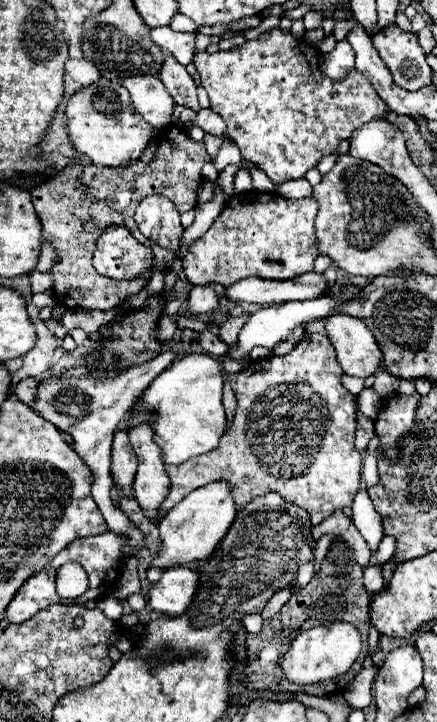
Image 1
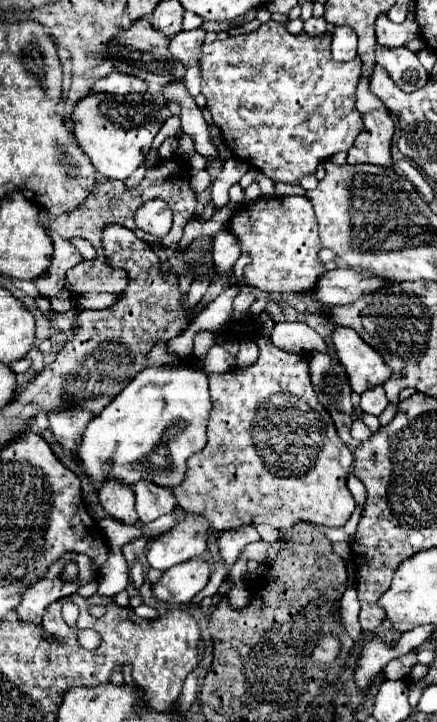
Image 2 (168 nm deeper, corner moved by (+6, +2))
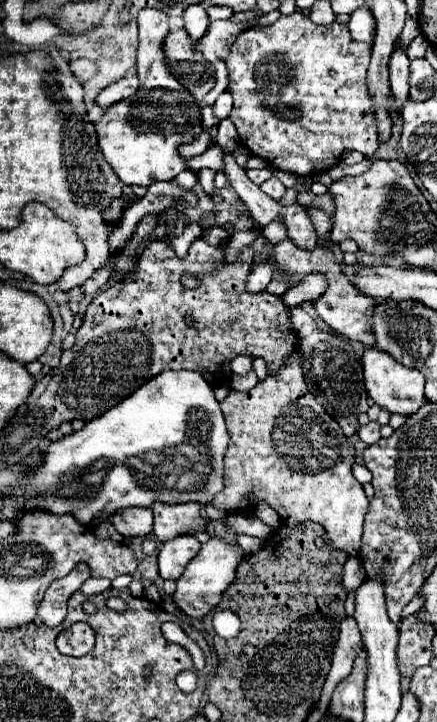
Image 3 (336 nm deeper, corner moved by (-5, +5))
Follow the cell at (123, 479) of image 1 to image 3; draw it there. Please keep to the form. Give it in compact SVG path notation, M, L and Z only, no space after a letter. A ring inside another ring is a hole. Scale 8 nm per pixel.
M152 509L118 511L112 517L112 523L124 537L146 537L152 533Z

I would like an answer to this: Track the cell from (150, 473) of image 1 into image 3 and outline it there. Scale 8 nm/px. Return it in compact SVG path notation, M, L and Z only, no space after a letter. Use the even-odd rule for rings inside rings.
M158 503L152 507L154 511L154 535L158 541L166 543L180 535L194 535L202 533L206 527L204 517L200 515L200 505L196 503L184 503L176 507L164 507L164 503Z

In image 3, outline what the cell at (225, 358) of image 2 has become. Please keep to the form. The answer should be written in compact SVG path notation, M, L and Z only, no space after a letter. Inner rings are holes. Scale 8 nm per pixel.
M240 355L230 363L230 367L236 375L246 375L248 371L252 371L252 359L248 359L246 355Z

